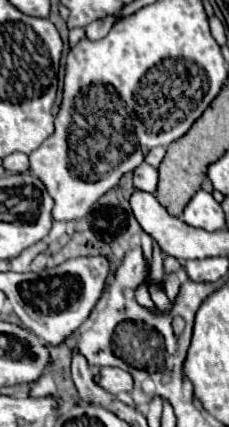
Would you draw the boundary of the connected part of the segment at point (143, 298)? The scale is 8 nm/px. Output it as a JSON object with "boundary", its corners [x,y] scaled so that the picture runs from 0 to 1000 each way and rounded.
{"boundary":[[[638,667],[611,670],[611,677],[590,684],[590,698],[616,717],[655,726],[677,726],[677,712],[655,696],[655,686]]]}

